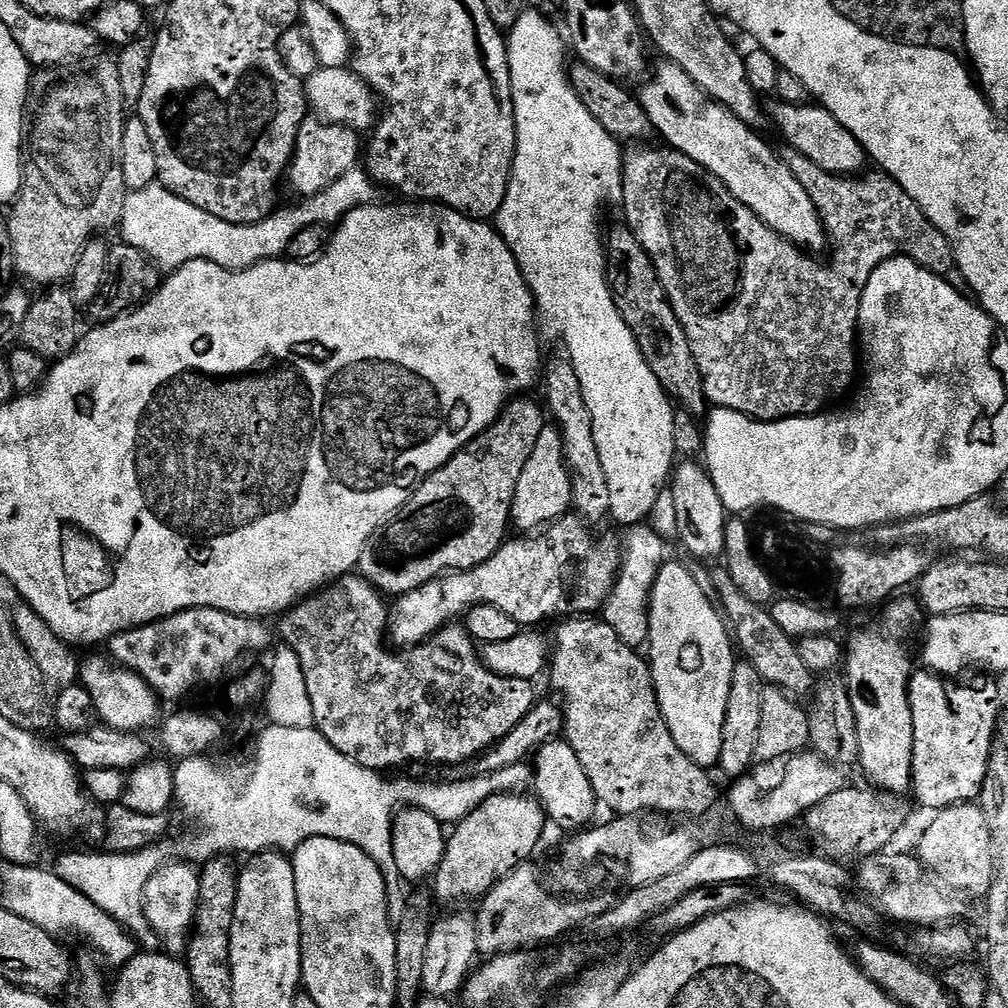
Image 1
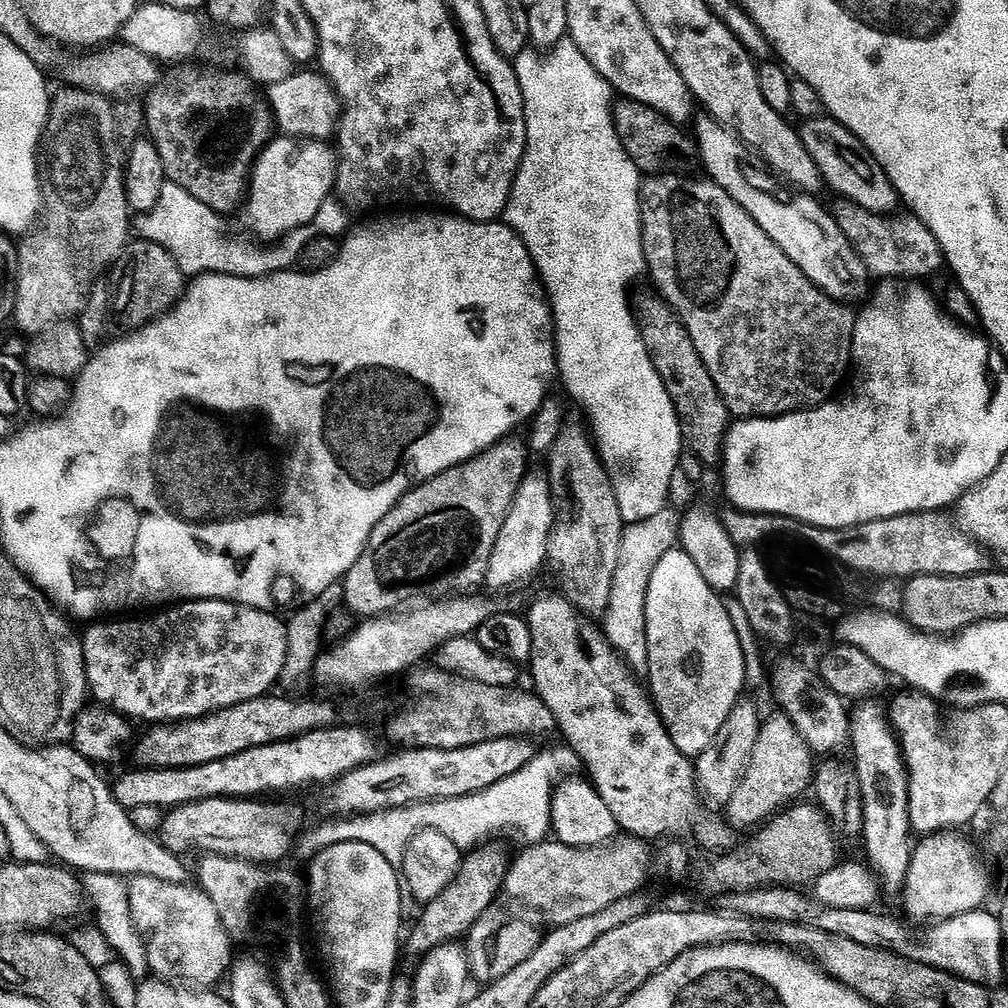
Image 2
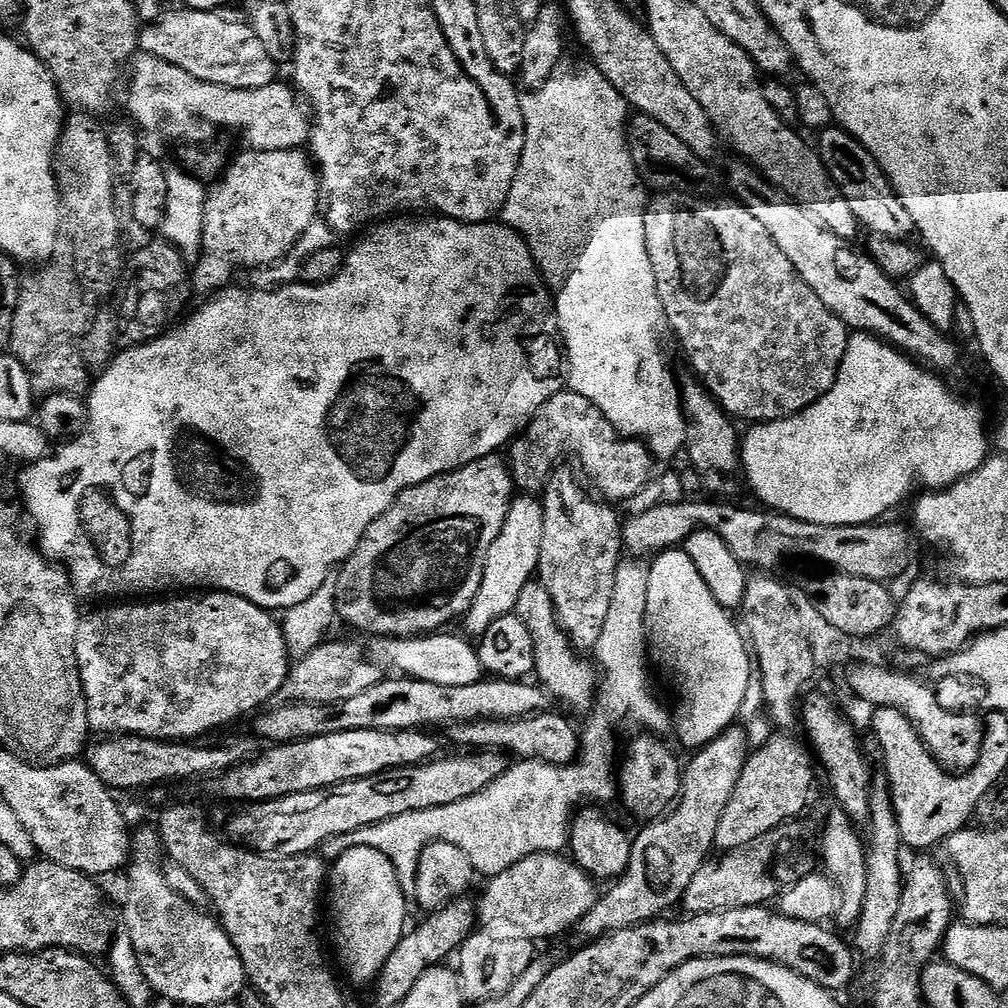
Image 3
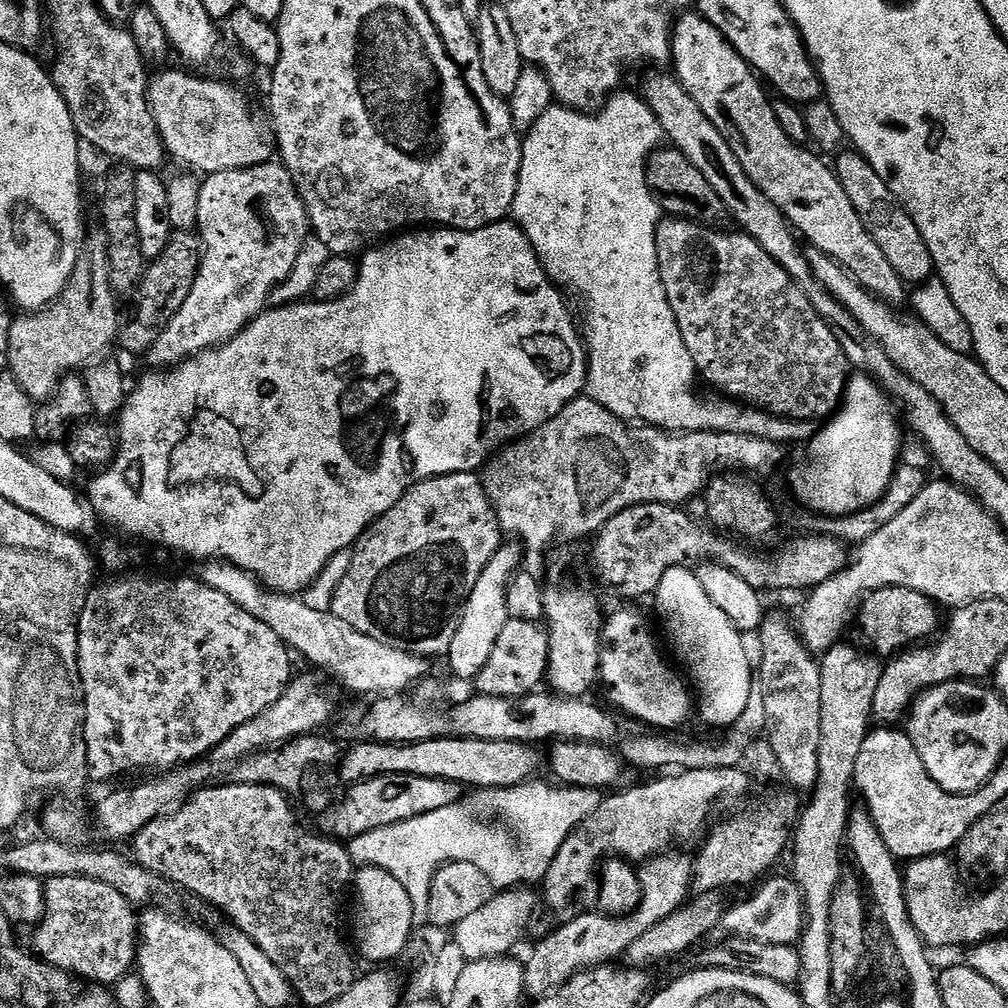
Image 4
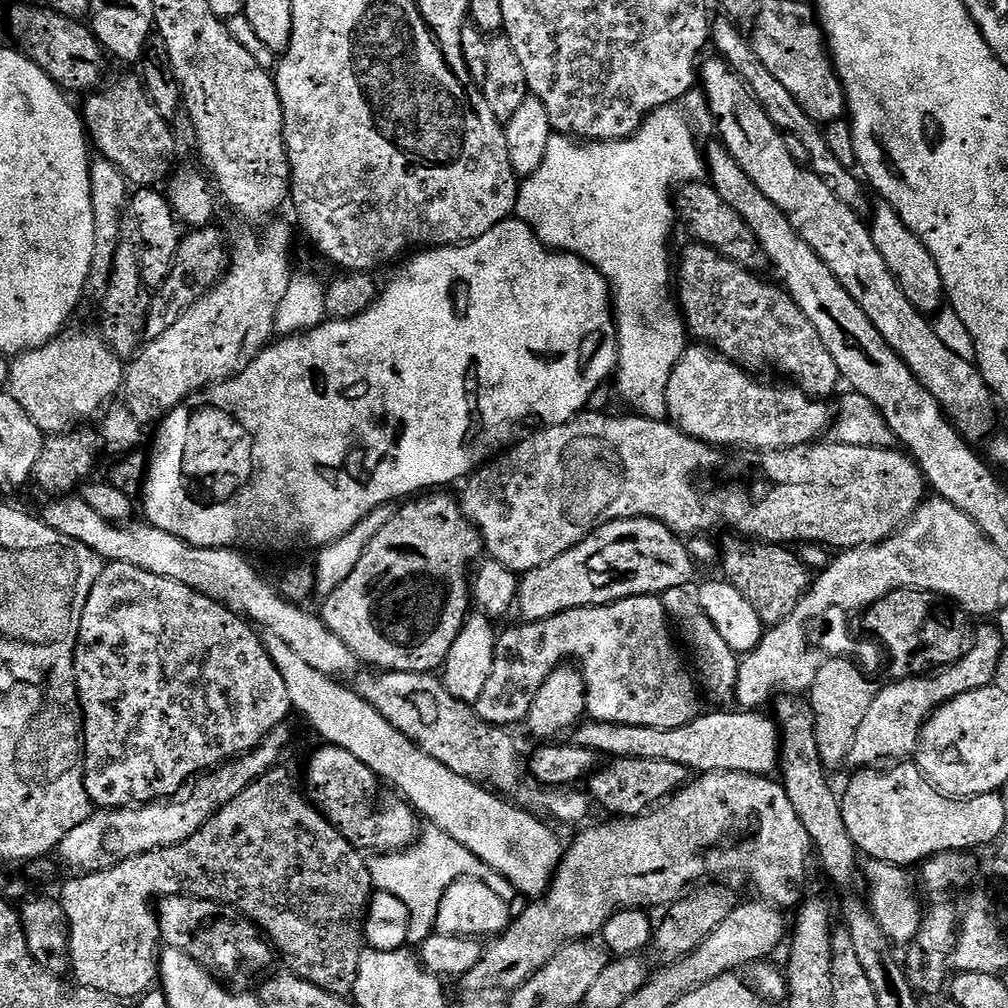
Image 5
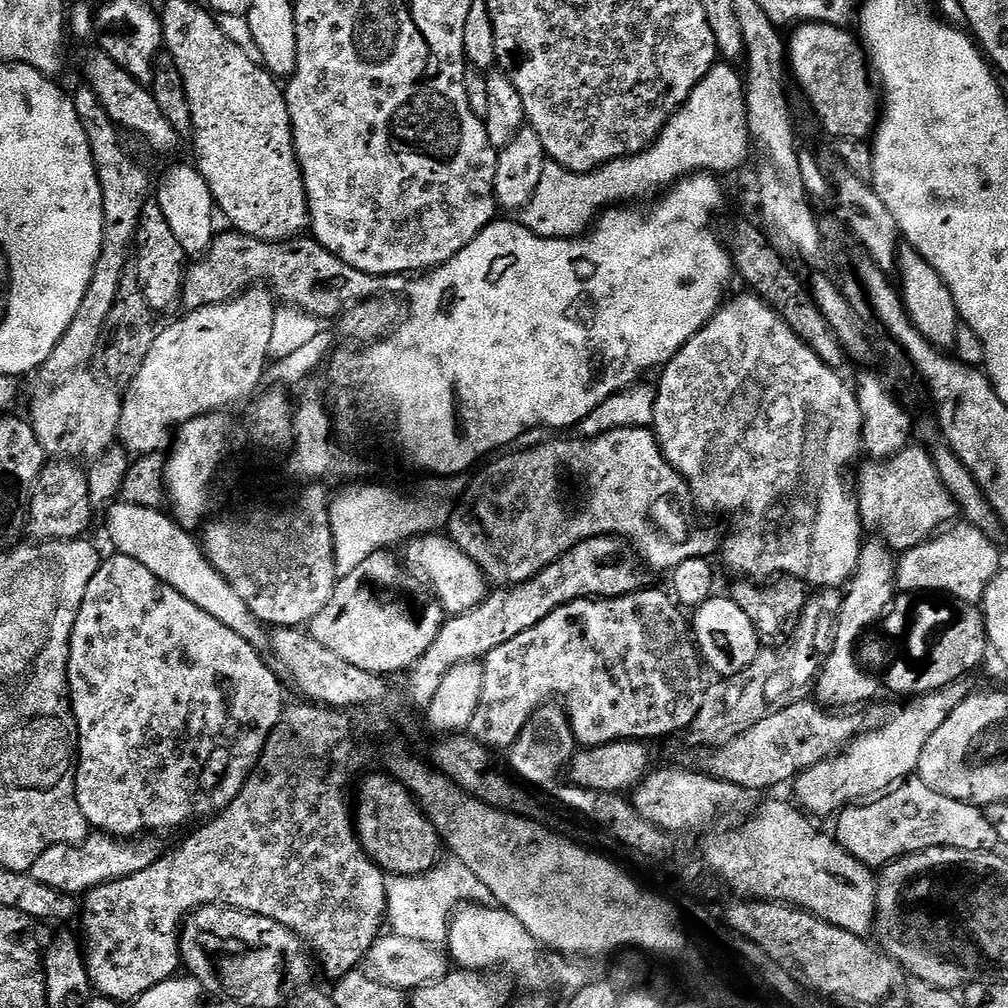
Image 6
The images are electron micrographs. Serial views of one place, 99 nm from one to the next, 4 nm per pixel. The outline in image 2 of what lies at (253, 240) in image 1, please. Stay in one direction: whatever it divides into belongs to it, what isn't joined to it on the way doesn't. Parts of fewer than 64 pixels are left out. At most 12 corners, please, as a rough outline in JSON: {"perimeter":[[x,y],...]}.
{"perimeter":[[165,182],[135,221],[185,277],[287,272],[315,236],[340,238],[348,212],[330,198],[304,228],[265,246]]}

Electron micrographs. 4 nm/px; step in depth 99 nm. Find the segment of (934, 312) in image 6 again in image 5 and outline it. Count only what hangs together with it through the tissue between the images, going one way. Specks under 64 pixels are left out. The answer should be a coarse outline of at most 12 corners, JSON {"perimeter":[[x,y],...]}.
{"perimeter":[[873,203],[870,231],[902,294],[945,307],[930,250],[898,210]]}

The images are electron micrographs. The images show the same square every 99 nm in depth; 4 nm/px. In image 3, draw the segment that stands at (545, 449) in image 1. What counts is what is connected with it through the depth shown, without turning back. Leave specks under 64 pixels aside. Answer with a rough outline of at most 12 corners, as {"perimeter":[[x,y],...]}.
{"perimeter":[[517,495],[463,617],[469,637],[515,613],[540,566],[543,503]]}

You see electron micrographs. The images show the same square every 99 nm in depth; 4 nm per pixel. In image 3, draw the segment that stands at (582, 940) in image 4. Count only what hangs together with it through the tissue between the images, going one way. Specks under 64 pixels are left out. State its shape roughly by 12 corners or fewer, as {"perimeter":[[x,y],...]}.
{"perimeter":[[727,728],[683,769],[667,814],[580,920],[585,941],[683,901],[713,855],[749,755]]}

